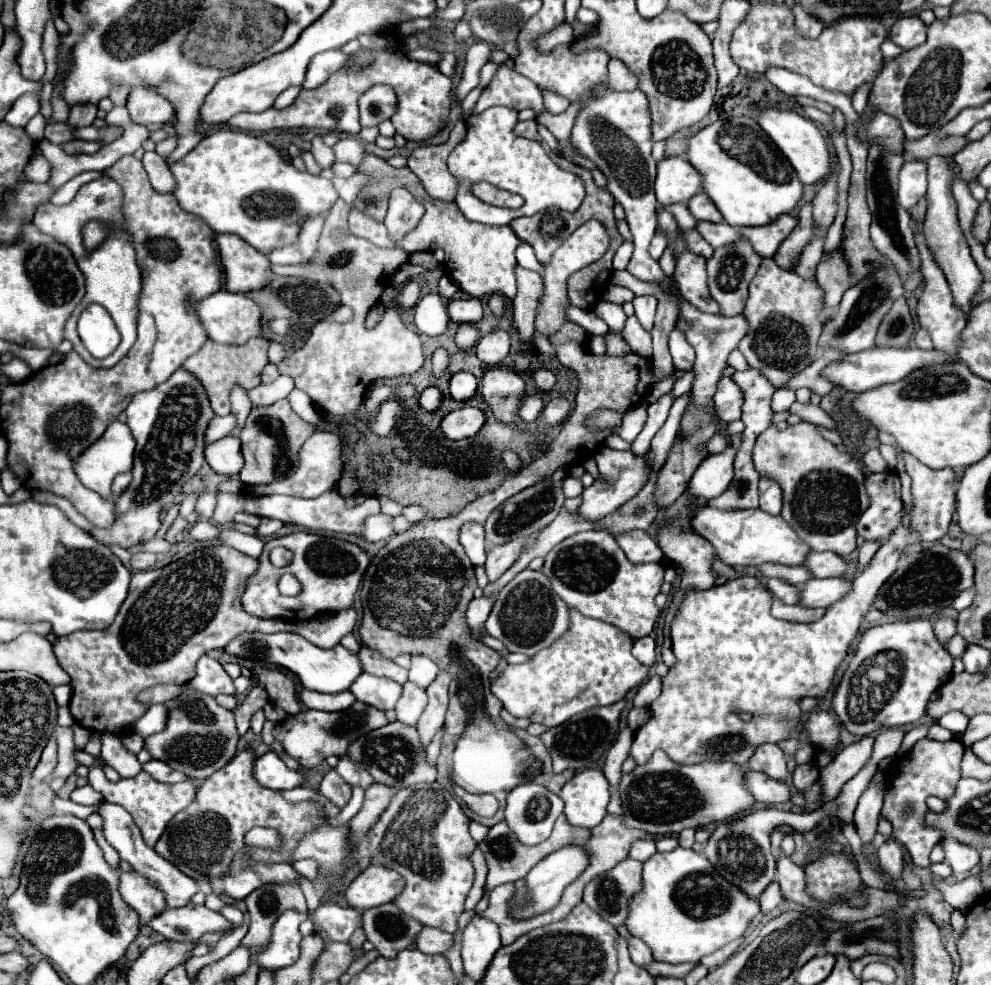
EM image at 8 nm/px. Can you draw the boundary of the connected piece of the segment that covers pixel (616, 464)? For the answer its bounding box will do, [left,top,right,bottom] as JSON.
[579,447,649,521]

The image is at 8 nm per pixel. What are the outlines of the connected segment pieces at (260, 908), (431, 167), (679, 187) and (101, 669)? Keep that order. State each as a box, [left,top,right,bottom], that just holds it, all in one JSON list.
[[239,887,307,955],[407,121,465,201],[655,157,703,203],[53,545,357,733]]

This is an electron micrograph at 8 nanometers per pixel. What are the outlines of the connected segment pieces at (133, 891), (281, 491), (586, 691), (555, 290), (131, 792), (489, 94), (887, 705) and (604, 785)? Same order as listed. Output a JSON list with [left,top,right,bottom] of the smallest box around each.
[[119,871,167,927],[248,431,343,498],[491,609,649,727],[535,219,611,339],[87,755,197,847],[473,63,543,115],[833,619,953,737],[559,769,609,827]]

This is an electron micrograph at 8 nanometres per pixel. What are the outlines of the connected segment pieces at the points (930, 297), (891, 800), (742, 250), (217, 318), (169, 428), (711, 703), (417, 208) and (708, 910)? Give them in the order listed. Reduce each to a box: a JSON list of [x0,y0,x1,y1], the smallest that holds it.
[[915,231,967,355],[883,739,963,867],[707,237,763,315],[195,289,263,345],[31,369,215,549],[629,527,921,765],[385,189,425,241],[627,847,759,963]]

